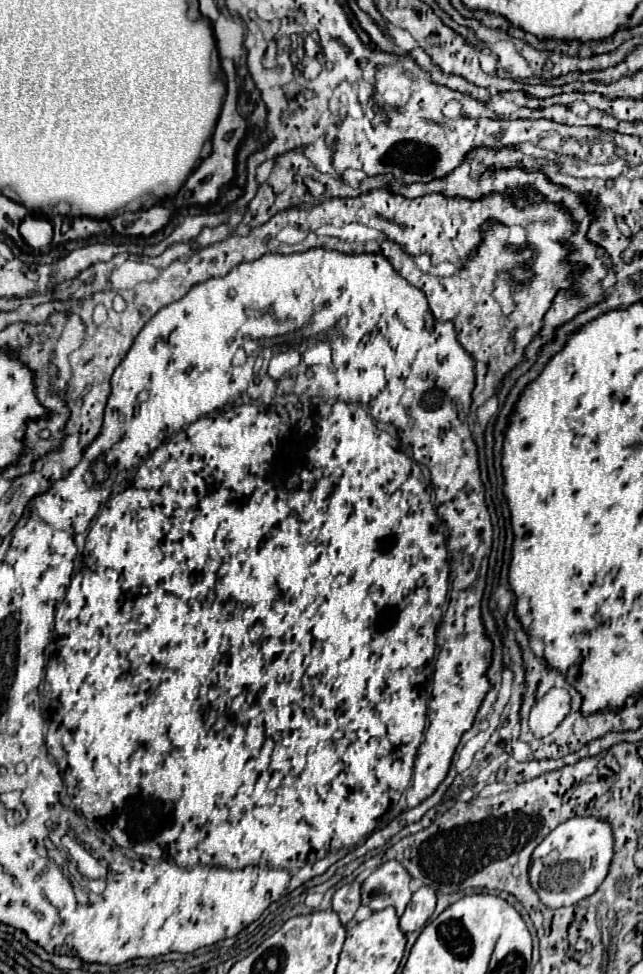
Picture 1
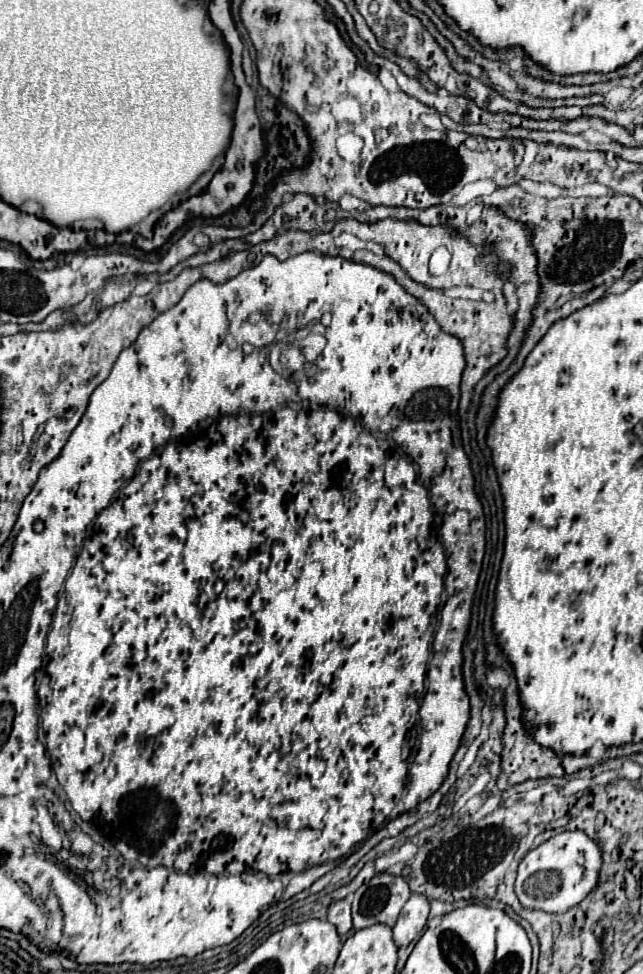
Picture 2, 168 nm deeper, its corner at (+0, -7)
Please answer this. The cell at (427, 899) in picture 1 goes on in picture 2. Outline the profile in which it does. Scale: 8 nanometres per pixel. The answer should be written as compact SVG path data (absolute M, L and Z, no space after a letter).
M412 895L404 909L400 911L400 917L394 925L394 941L398 947L410 945L424 929L426 919L430 913L430 901L424 895Z

